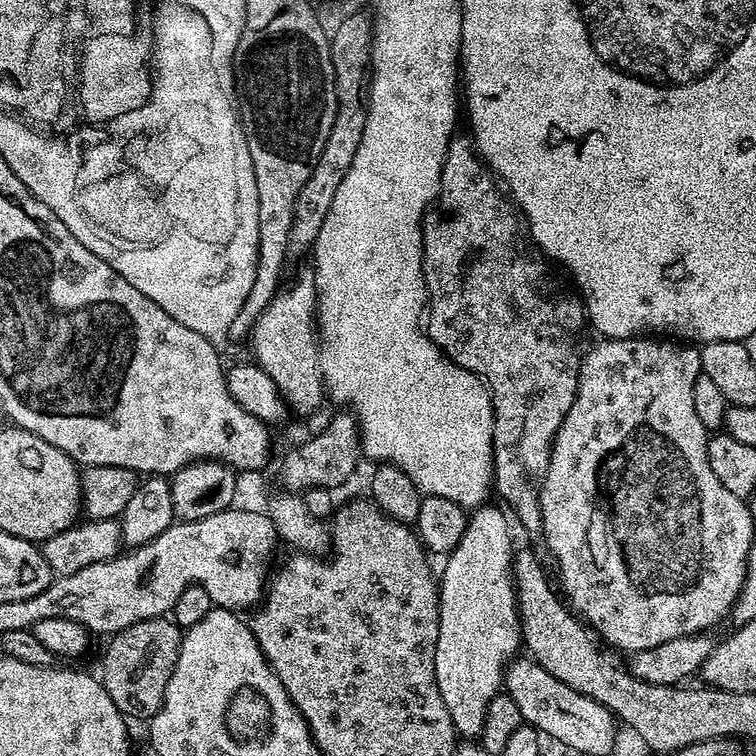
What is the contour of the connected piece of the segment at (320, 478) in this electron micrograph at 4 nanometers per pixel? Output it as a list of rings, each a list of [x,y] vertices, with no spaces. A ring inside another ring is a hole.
[[[340,410],[336,417],[321,430],[317,436],[309,438],[305,444],[300,444],[297,448],[292,448],[284,456],[284,461],[280,464],[280,480],[285,489],[293,494],[302,494],[308,488],[330,488],[339,489],[339,484],[344,484],[356,472],[356,467],[362,461],[362,449],[360,447],[360,426],[356,423],[355,416],[351,411]]]

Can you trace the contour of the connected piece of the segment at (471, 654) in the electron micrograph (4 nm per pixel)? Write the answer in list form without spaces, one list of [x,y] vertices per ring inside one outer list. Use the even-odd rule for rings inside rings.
[[[481,506],[469,515],[462,542],[447,553],[444,573],[438,576],[440,625],[434,674],[452,725],[464,738],[479,737],[484,731],[486,710],[501,691],[504,673],[519,653],[516,651],[522,648],[509,517],[503,507],[488,507]]]

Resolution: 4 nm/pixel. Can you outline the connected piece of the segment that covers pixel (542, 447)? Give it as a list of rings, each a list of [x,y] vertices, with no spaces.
[[[453,135],[448,144],[440,175],[440,195],[422,225],[424,284],[429,294],[426,331],[454,363],[470,370],[488,385],[488,391],[492,393],[492,483],[495,495],[505,500],[503,503],[510,512],[512,507],[511,515],[514,520],[516,515],[517,522],[526,531],[539,533],[542,529],[540,491],[550,466],[552,443],[570,406],[574,406],[578,390],[582,347],[576,341],[576,335],[586,328],[584,301],[563,275],[556,276],[557,269],[539,248],[530,243],[522,231],[522,216],[516,205],[502,191],[488,165],[480,159],[475,143],[467,135],[460,135]]]

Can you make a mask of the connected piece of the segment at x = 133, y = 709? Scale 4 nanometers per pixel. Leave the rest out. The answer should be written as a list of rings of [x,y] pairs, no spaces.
[[[155,616],[153,620],[134,622],[126,630],[115,633],[104,652],[104,665],[98,671],[106,694],[118,706],[125,717],[145,716],[151,718],[164,704],[166,686],[174,674],[178,662],[182,629],[171,619]]]

